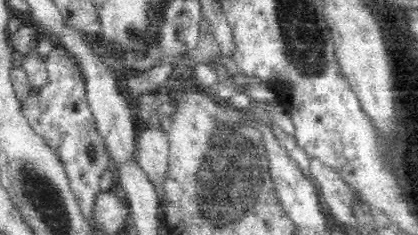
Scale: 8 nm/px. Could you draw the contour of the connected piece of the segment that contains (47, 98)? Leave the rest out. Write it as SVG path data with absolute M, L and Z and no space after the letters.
M54 45L52 54L44 64L48 71L48 82L42 87L37 99L27 101L22 113L33 131L45 140L61 160L79 205L86 217L89 217L89 207L95 199L95 193L100 190L100 176L106 168L110 168L110 160L86 100L83 74L73 58L67 51Z

